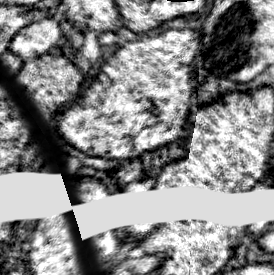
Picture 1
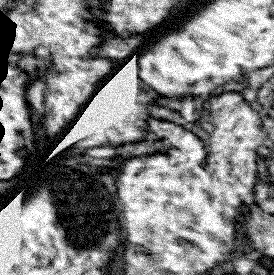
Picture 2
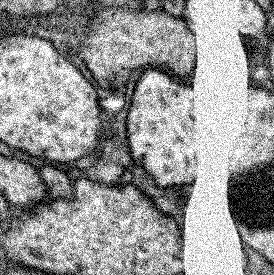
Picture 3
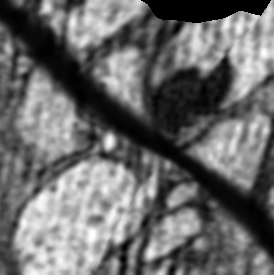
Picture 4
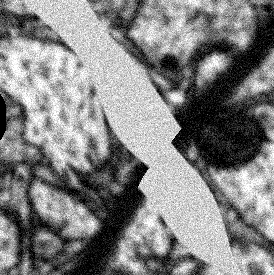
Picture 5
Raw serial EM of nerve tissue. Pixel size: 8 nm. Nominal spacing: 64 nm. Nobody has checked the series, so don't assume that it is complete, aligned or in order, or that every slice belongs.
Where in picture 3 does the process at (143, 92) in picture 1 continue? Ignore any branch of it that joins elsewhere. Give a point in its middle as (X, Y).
(179, 132)

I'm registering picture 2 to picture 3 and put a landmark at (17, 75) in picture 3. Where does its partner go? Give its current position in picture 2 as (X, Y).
(247, 30)

